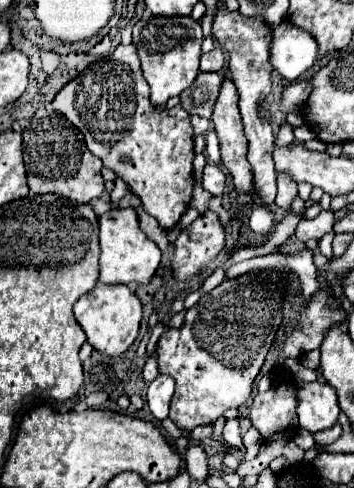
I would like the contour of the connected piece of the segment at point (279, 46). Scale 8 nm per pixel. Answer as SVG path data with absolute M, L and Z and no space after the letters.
M282 22L274 28L274 38L270 46L270 62L274 70L286 80L296 80L308 72L318 58L316 40L302 28Z

